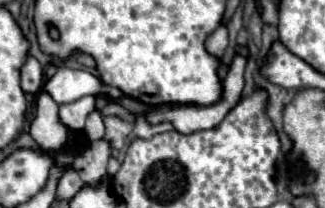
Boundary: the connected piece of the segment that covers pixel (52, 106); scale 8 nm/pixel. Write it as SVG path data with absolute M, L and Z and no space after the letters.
M47 93L37 95L37 113L31 121L31 135L35 143L45 151L59 151L63 147L69 147L73 143L73 135L67 131L67 127L57 119L57 103L47 97Z

